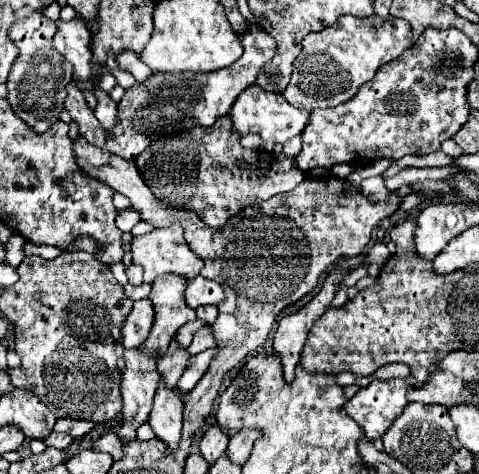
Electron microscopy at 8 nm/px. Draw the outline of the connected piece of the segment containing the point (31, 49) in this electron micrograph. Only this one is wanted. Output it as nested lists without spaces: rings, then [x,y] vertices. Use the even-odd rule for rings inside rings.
[[[41,10],[33,12],[25,20],[17,22],[9,30],[9,38],[19,48],[19,56],[11,68],[7,90],[9,90],[9,104],[13,106],[15,114],[27,122],[37,134],[43,134],[59,120],[63,110],[63,100],[67,96],[65,86],[73,80],[73,68],[65,58],[53,48],[53,36],[57,32],[57,22],[47,18]]]

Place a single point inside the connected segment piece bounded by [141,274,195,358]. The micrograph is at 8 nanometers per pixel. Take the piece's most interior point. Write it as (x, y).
(171, 311)

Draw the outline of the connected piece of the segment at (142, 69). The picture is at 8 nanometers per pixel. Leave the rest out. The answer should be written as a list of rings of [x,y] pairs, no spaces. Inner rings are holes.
[[[121,52],[117,64],[119,64],[125,72],[131,72],[137,82],[145,82],[145,80],[151,76],[149,66],[145,66],[133,52]]]

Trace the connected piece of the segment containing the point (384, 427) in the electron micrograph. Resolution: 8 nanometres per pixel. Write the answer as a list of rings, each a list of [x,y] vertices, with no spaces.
[[[373,380],[345,402],[345,412],[363,428],[369,440],[381,438],[407,406],[407,380]]]

